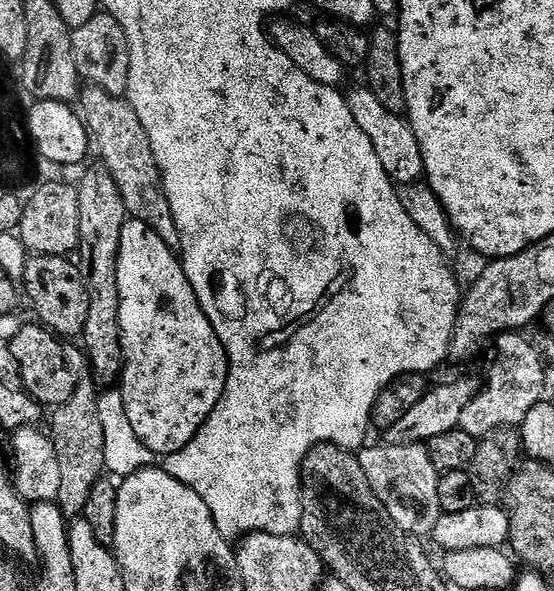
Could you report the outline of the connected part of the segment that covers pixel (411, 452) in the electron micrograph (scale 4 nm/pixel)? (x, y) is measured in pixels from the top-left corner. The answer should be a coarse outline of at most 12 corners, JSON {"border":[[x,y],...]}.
{"border":[[425,443],[357,454],[390,519],[433,536],[439,471]]}

